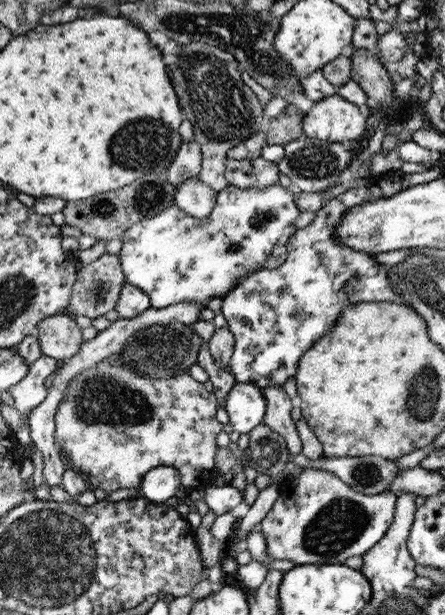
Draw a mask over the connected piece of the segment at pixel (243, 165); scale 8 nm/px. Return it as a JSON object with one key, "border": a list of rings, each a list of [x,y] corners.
{"border":[[[262,158],[230,159],[226,165],[225,177],[230,185],[243,189],[266,189],[279,183],[281,170],[278,164]]]}

